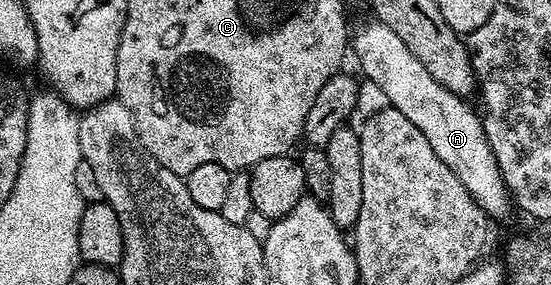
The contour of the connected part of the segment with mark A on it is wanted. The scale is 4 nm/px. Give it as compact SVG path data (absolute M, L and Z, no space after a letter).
M370 22L353 35L353 55L359 58L362 78L379 87L380 93L387 98L386 102L421 129L433 153L437 153L437 157L441 157L441 161L457 173L457 181L469 189L486 215L492 220L505 218L513 211L511 195L501 177L501 169L497 169L497 157L493 157L493 149L489 149L480 112L476 108L474 111L464 96L455 95L445 89L445 85L437 85L437 81L433 81L433 76L425 70L425 65L409 53L409 48L403 44L401 37L397 37L397 33L393 33L393 29L389 29L389 25Z

